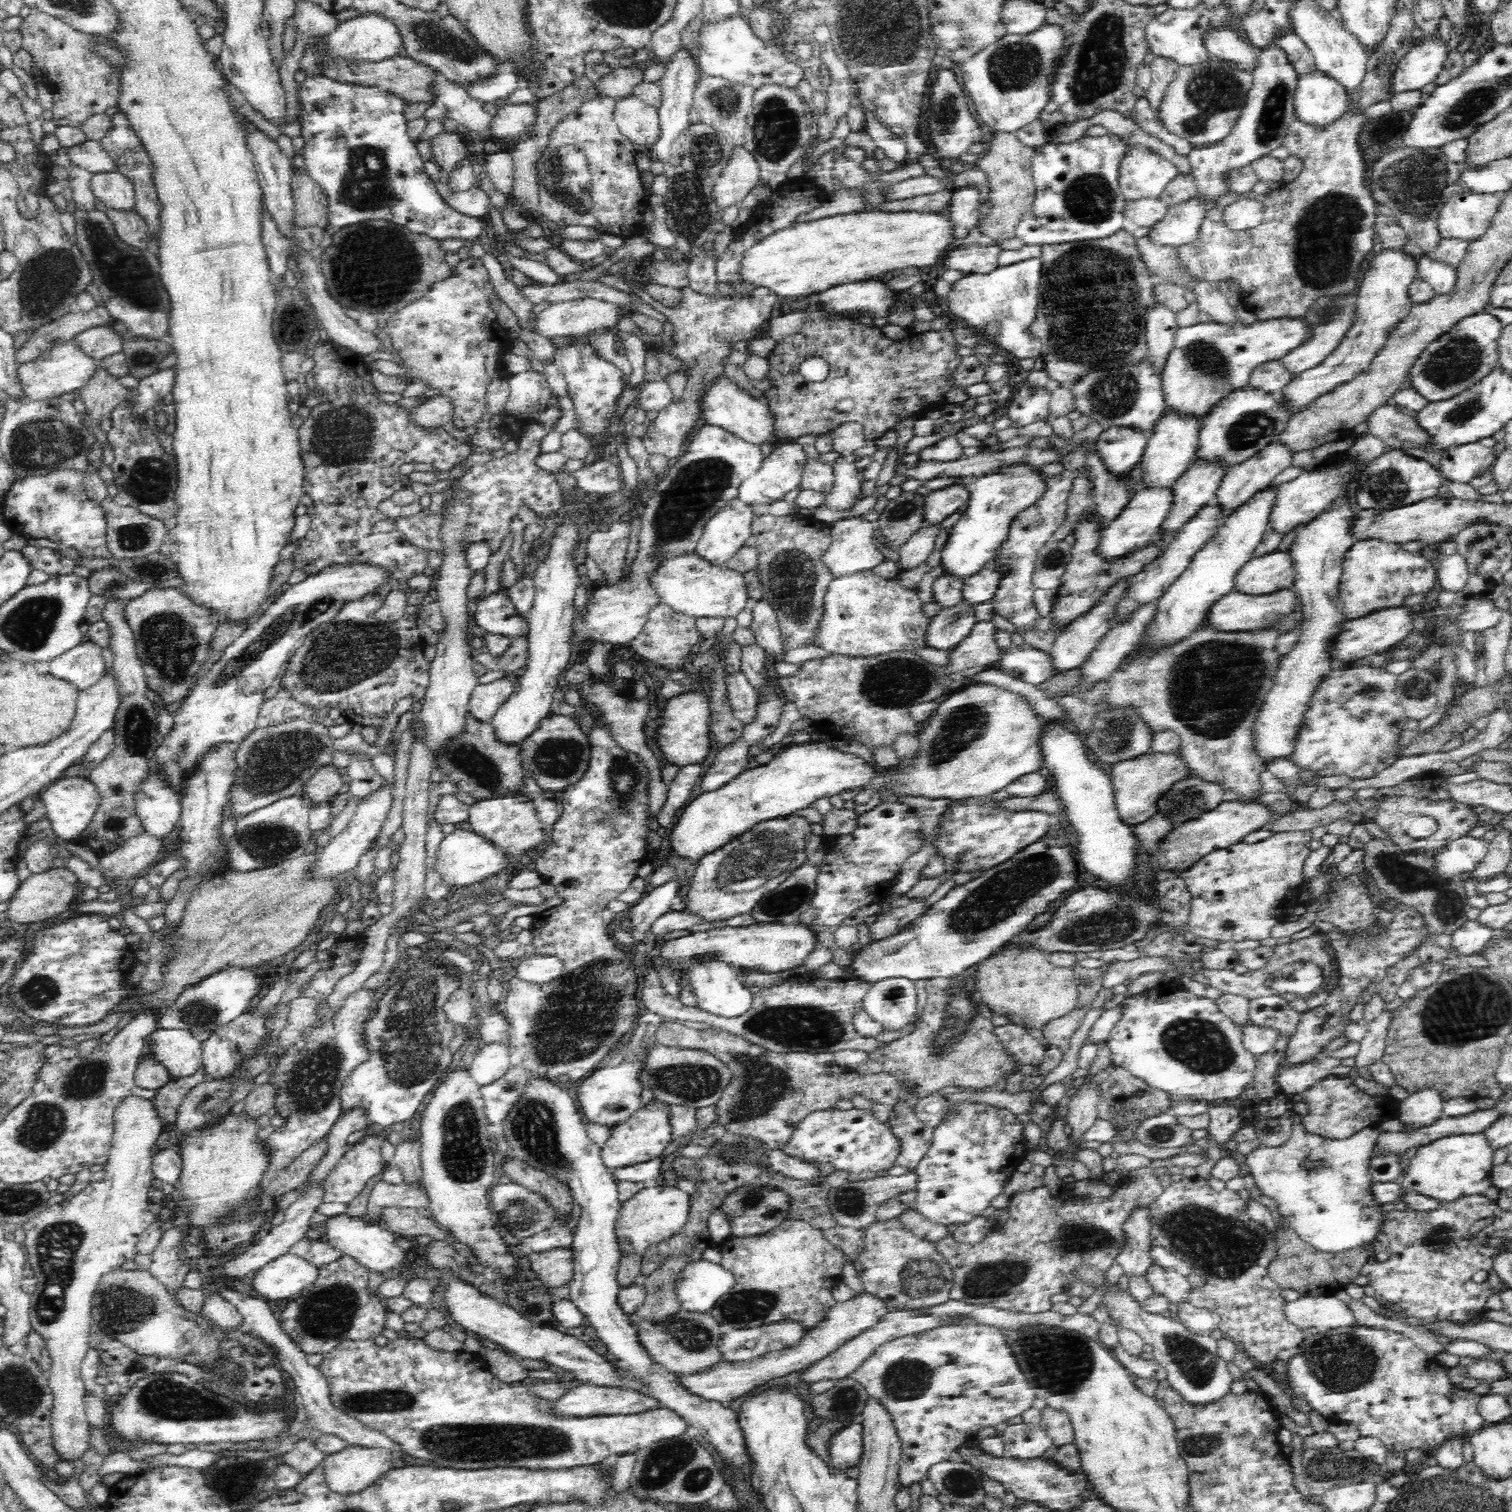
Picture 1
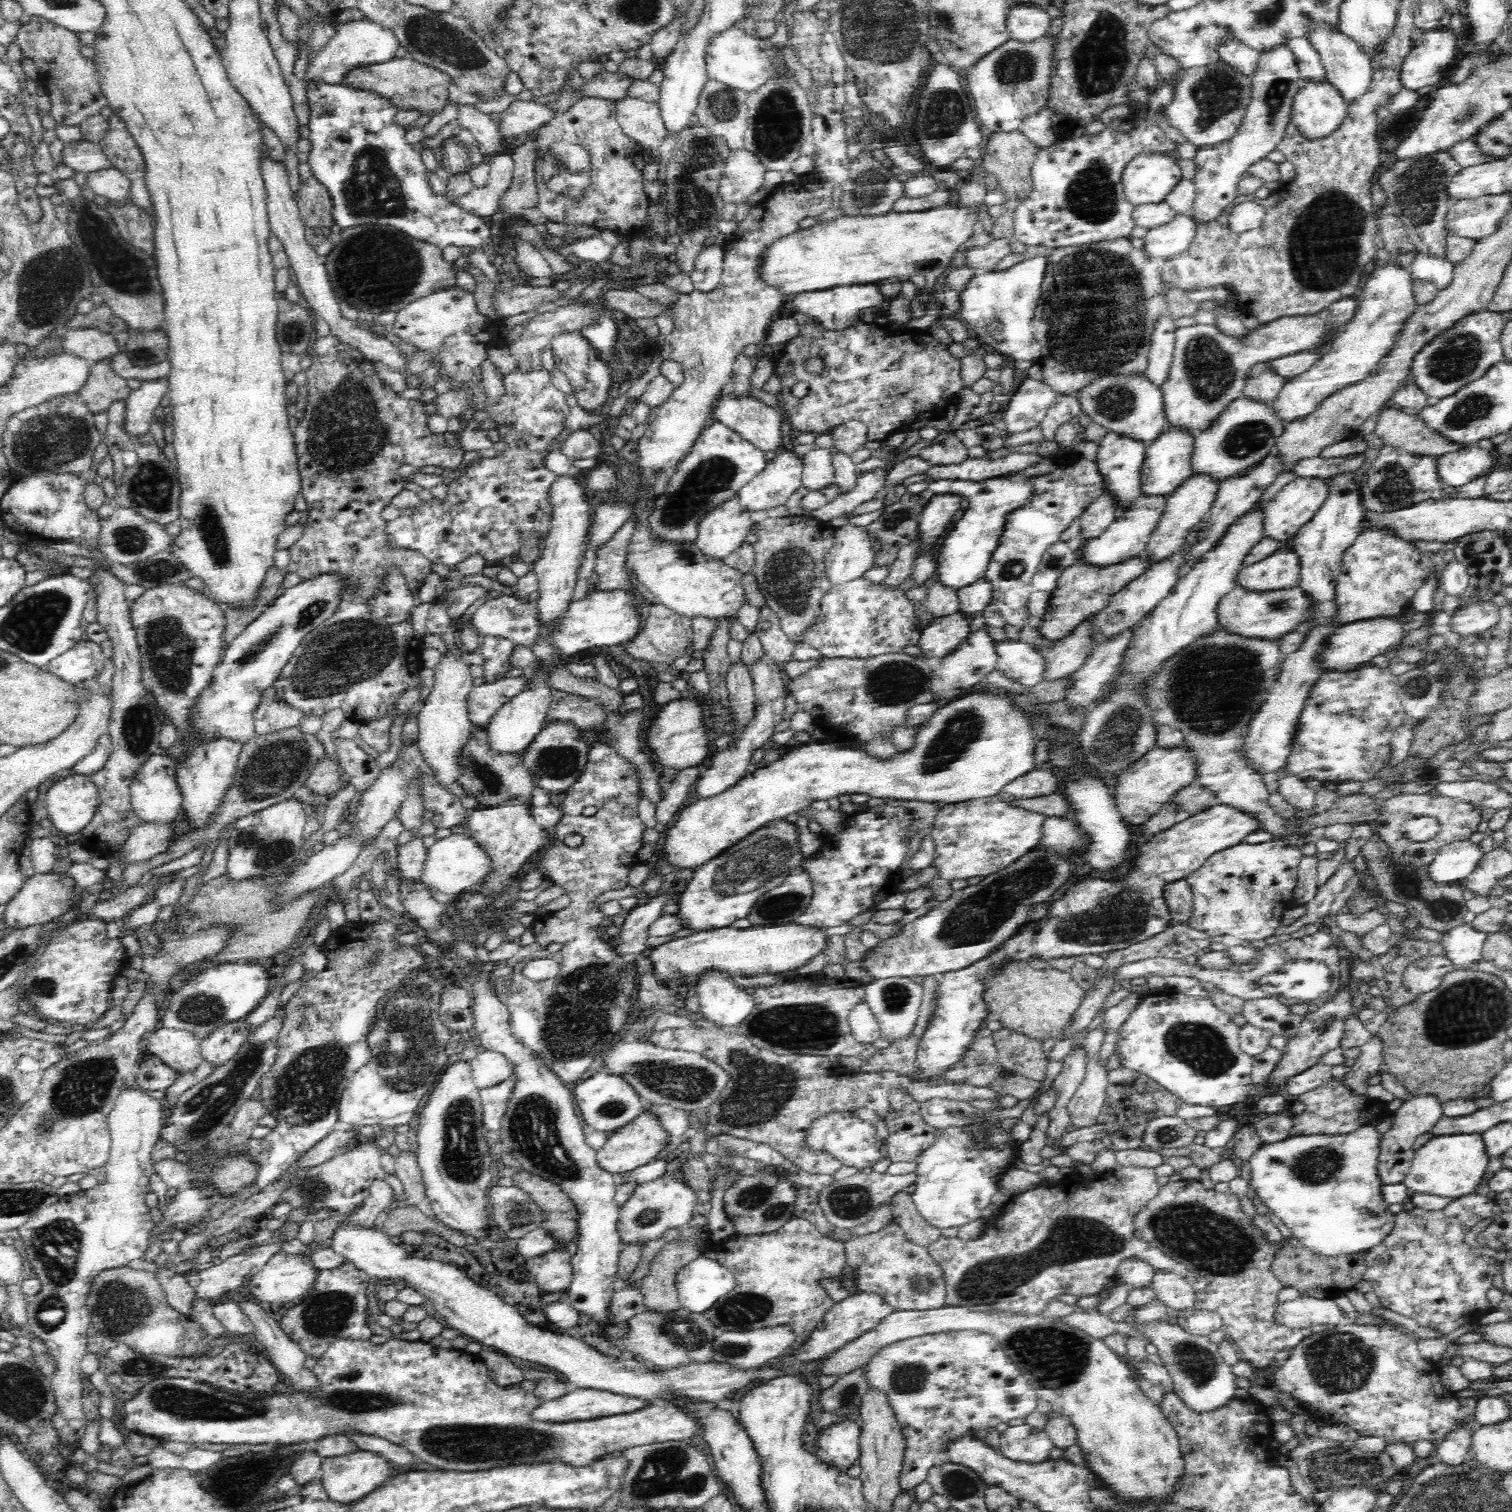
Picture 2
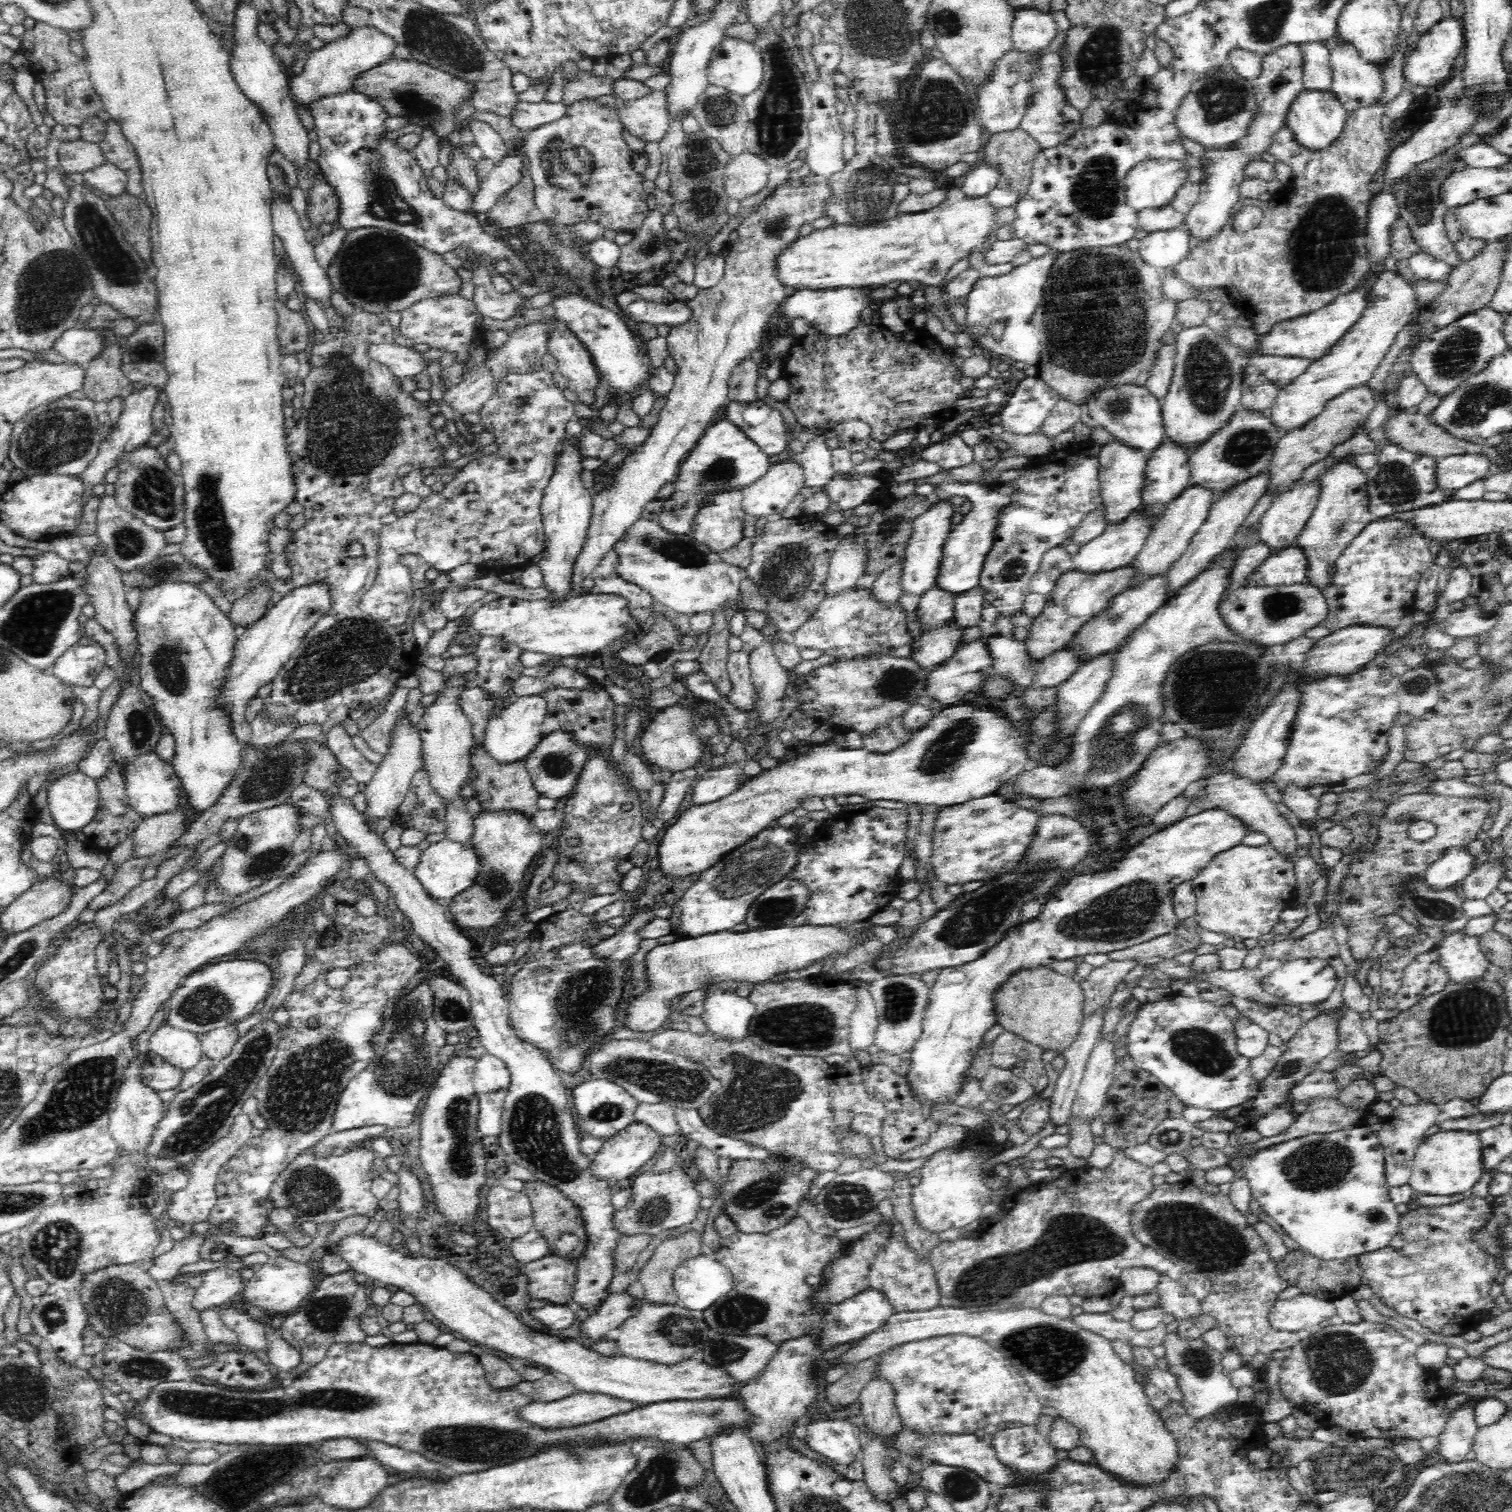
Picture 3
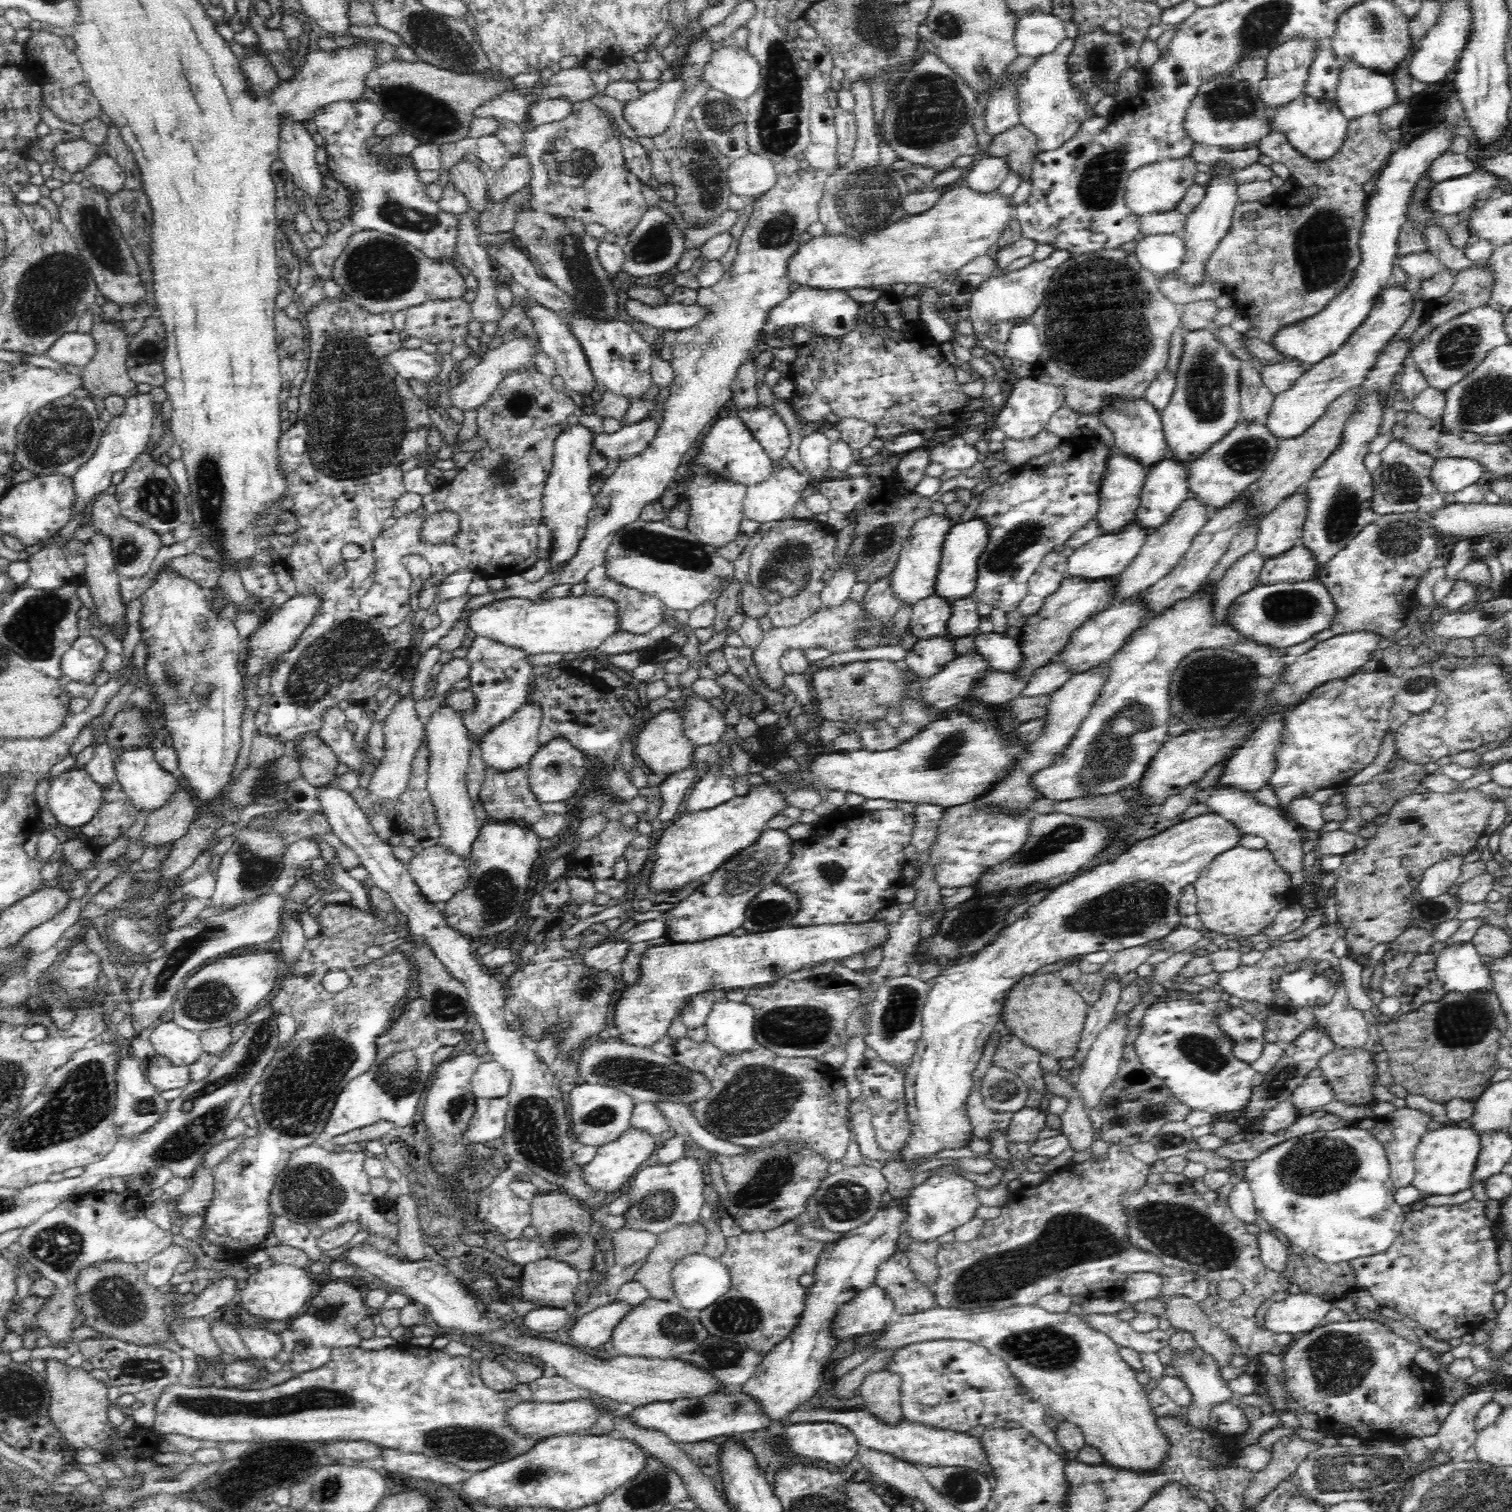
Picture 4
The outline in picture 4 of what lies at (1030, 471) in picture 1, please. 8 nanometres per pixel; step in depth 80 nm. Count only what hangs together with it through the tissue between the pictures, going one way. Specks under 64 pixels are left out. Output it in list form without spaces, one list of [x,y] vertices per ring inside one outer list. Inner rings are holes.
[[[973,518],[962,523],[952,524],[944,535],[941,544],[941,560],[937,574],[935,592],[940,599],[950,603],[950,606],[959,601],[966,601],[973,596],[977,588],[978,558],[988,544],[987,526],[983,520]]]

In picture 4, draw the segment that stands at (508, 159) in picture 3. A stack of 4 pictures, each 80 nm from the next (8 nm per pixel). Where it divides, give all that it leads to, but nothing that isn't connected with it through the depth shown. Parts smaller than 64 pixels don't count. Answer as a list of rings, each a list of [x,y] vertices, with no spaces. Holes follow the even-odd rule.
[[[513,157],[500,173],[490,178],[490,199],[501,202],[531,184],[533,167],[527,157]]]

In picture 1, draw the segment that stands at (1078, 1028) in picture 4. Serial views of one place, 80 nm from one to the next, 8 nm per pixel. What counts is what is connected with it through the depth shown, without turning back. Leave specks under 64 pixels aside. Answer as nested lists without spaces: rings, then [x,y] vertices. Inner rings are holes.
[[[1013,939],[995,954],[980,962],[976,972],[979,1002],[993,1014],[1002,1014],[1010,1024],[1026,1030],[1044,1030],[1048,1022],[1064,1018],[1079,1006],[1079,990],[1071,968],[1054,966],[1043,952],[1020,950]]]

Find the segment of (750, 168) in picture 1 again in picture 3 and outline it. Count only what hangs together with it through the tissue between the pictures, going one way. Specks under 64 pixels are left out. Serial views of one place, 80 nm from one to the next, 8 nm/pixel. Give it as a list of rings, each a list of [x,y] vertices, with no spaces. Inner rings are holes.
[[[750,152],[732,157],[725,171],[724,187],[728,198],[742,200],[748,196],[760,197],[766,192],[771,166],[764,158]]]

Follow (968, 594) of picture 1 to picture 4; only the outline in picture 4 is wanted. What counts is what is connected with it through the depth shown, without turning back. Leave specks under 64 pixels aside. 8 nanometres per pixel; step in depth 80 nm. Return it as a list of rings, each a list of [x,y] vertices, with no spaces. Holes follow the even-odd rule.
[[[972,598],[959,601],[952,605],[952,612],[946,622],[948,641],[957,642],[960,638],[969,638],[979,631],[980,614],[977,602]]]

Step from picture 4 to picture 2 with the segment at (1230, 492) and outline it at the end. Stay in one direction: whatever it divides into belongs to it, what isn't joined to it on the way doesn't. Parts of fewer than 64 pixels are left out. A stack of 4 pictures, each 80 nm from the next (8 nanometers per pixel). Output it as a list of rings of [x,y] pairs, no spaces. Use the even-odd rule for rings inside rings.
[[[1242,396],[1228,406],[1210,429],[1195,436],[1191,458],[1193,474],[1207,476],[1218,485],[1236,474],[1244,474],[1262,464],[1264,458],[1275,451],[1276,441],[1284,431],[1284,422],[1273,413],[1270,405],[1246,400]]]

